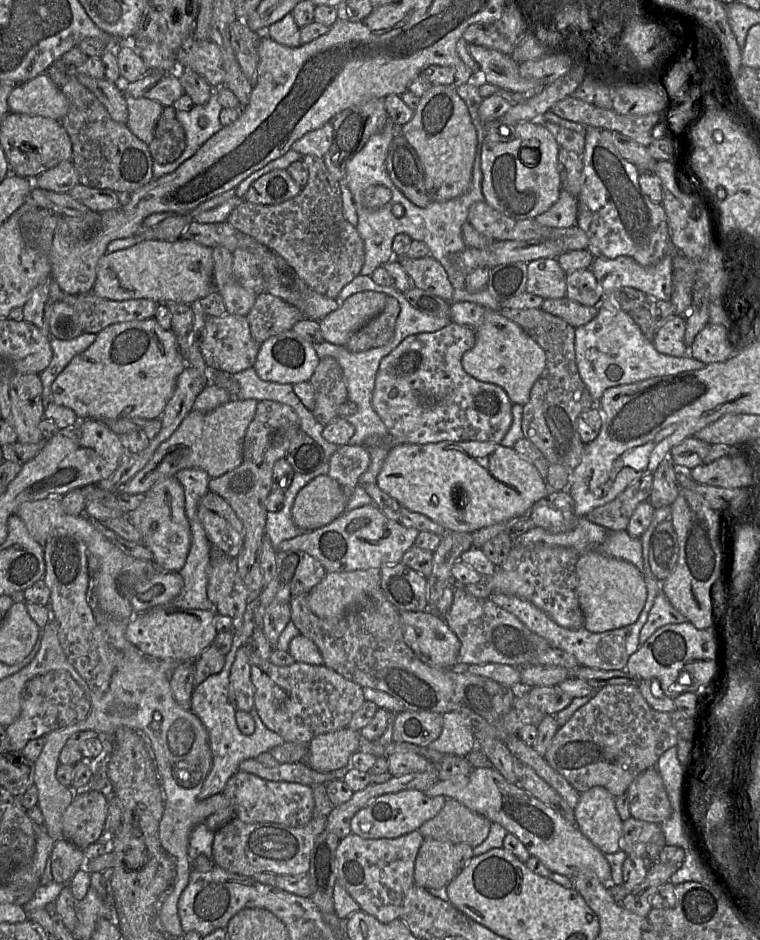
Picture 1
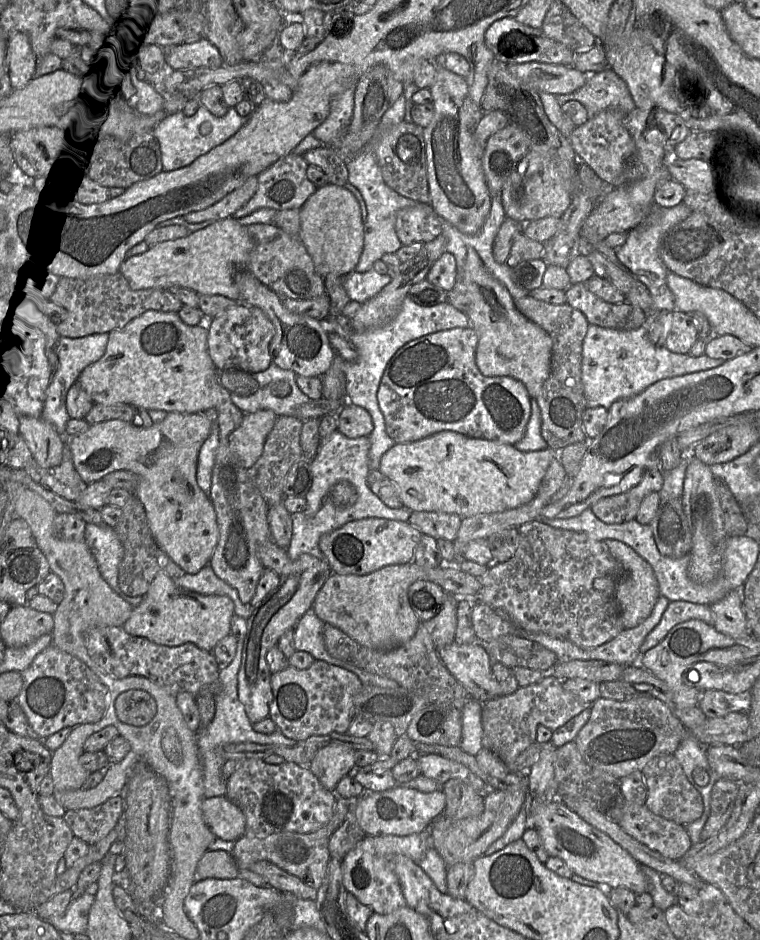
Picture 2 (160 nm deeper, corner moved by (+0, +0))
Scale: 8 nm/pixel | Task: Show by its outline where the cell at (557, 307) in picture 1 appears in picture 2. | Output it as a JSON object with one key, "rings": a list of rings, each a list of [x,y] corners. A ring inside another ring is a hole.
{"rings":[[[585,283],[572,284],[565,291],[566,304],[584,314],[591,325],[616,330],[634,330],[644,325],[647,313],[626,302],[611,304],[590,292]]]}

